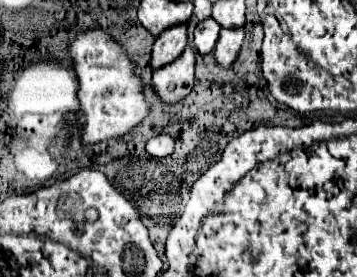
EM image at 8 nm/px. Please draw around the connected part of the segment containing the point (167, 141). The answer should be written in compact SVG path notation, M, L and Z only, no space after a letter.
M156 135L156 137L148 139L146 151L152 157L166 157L166 155L170 155L174 151L174 139L170 135Z

